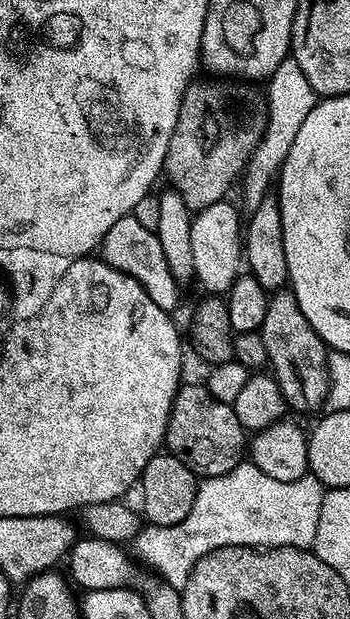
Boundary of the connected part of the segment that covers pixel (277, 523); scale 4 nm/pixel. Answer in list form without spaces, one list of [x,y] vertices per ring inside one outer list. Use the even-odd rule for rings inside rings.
[[[243,459],[227,475],[204,478],[197,486],[195,503],[187,519],[177,525],[150,525],[142,528],[135,540],[137,553],[145,565],[154,569],[160,580],[180,591],[187,583],[189,573],[197,560],[216,549],[232,545],[246,545],[249,549],[292,549],[308,550],[315,539],[315,527],[319,527],[319,507],[323,507],[326,488],[312,475],[306,475],[294,482],[283,483],[265,475],[249,459]]]

